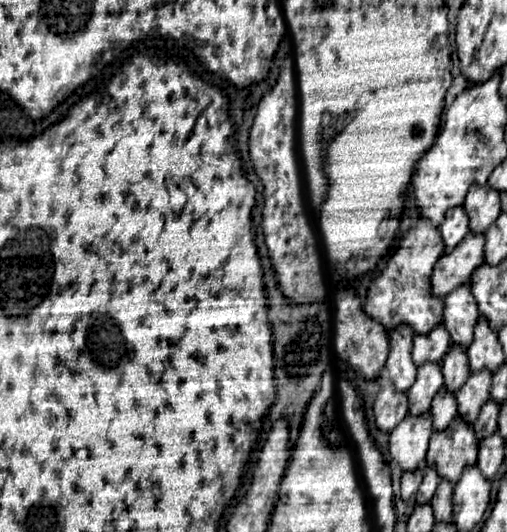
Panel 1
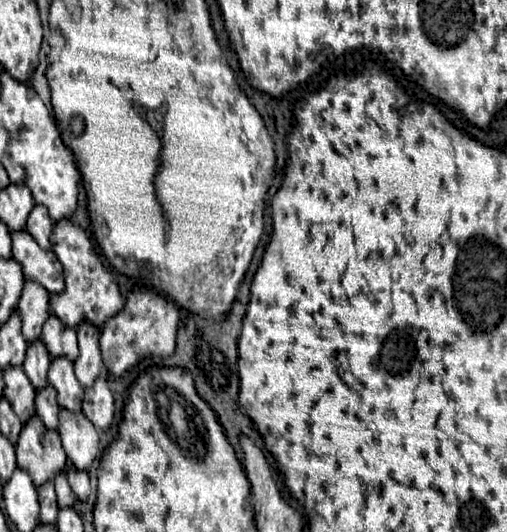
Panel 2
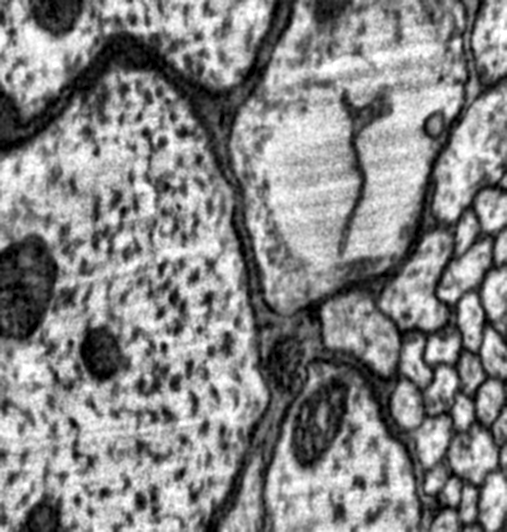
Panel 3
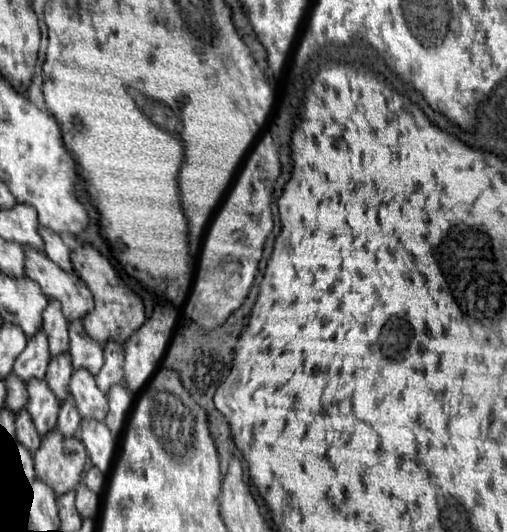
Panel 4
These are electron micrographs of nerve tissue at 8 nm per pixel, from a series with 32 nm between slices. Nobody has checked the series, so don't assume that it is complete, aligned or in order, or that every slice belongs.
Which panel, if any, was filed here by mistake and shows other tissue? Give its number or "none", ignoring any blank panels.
none

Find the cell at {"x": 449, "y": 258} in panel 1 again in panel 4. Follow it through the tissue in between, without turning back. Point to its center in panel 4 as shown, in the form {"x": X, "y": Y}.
{"x": 66, "y": 287}

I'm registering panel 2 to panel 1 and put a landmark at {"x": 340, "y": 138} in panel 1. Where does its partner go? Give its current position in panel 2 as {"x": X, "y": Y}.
{"x": 151, "y": 135}

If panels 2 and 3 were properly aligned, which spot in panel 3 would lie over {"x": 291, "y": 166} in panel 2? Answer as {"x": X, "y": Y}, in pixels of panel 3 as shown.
{"x": 211, "y": 157}

